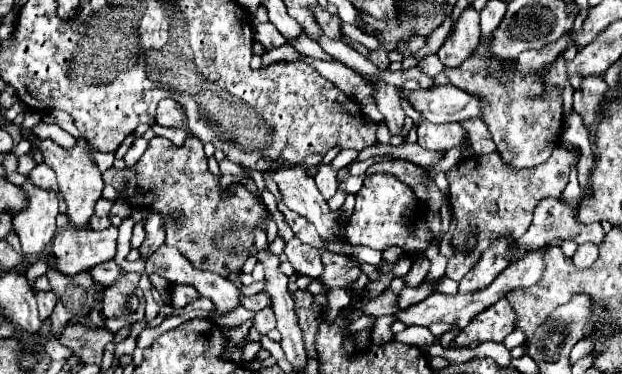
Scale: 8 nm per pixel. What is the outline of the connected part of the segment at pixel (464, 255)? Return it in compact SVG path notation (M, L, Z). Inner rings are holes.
M557 147L553 155L541 163L541 167L531 167L529 171L517 171L505 167L501 157L491 155L475 155L465 161L459 161L453 169L447 171L450 203L458 220L457 229L450 243L456 249L457 255L447 264L445 276L460 282L475 266L481 254L501 235L511 235L519 239L531 225L533 209L541 199L559 197L569 181L569 163L579 159L579 153ZM471 233L477 235L477 247L471 252L465 252L465 242Z

